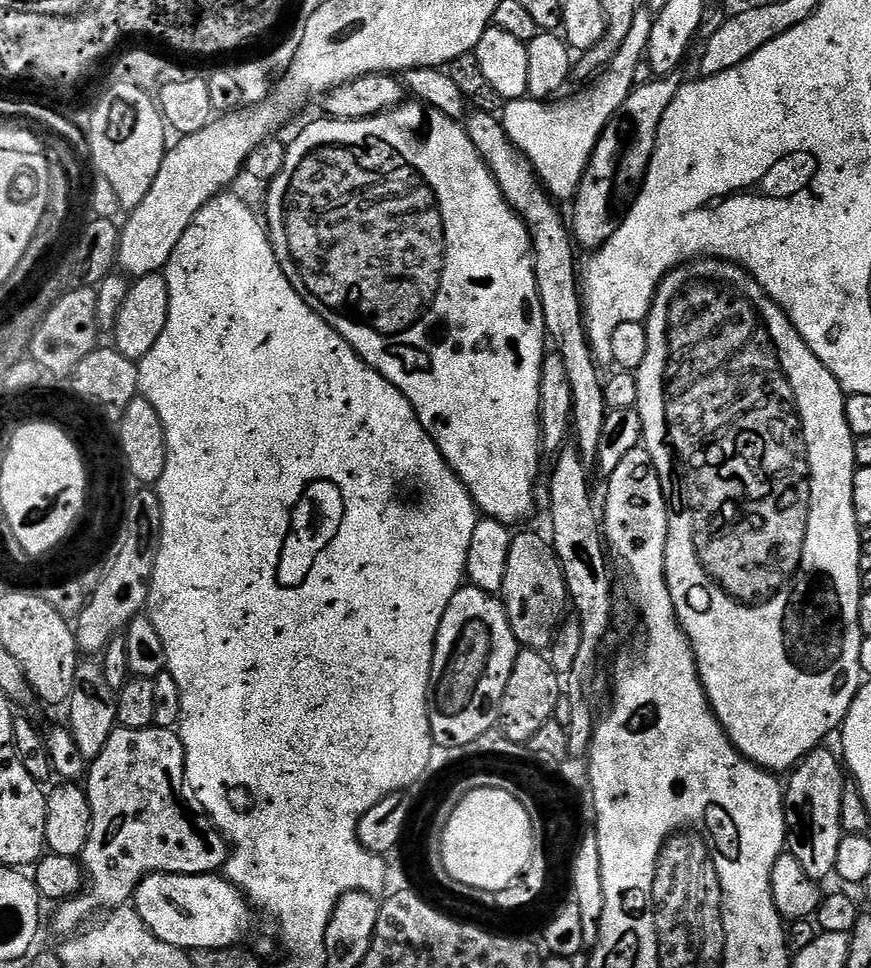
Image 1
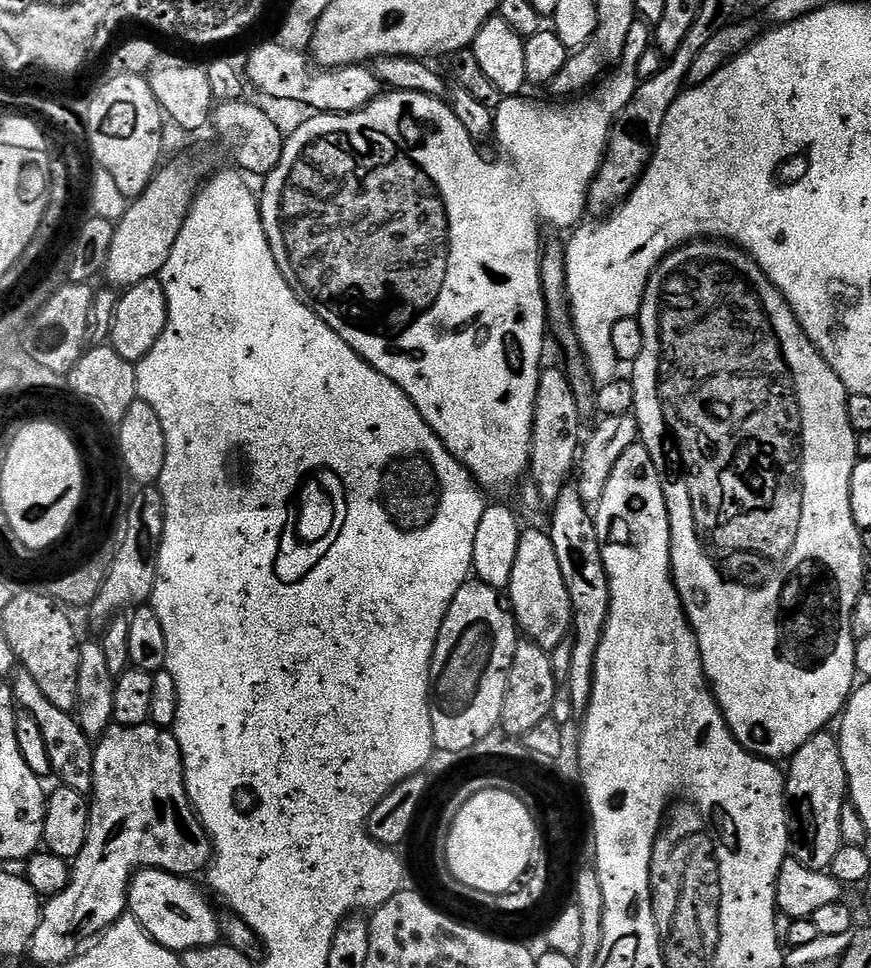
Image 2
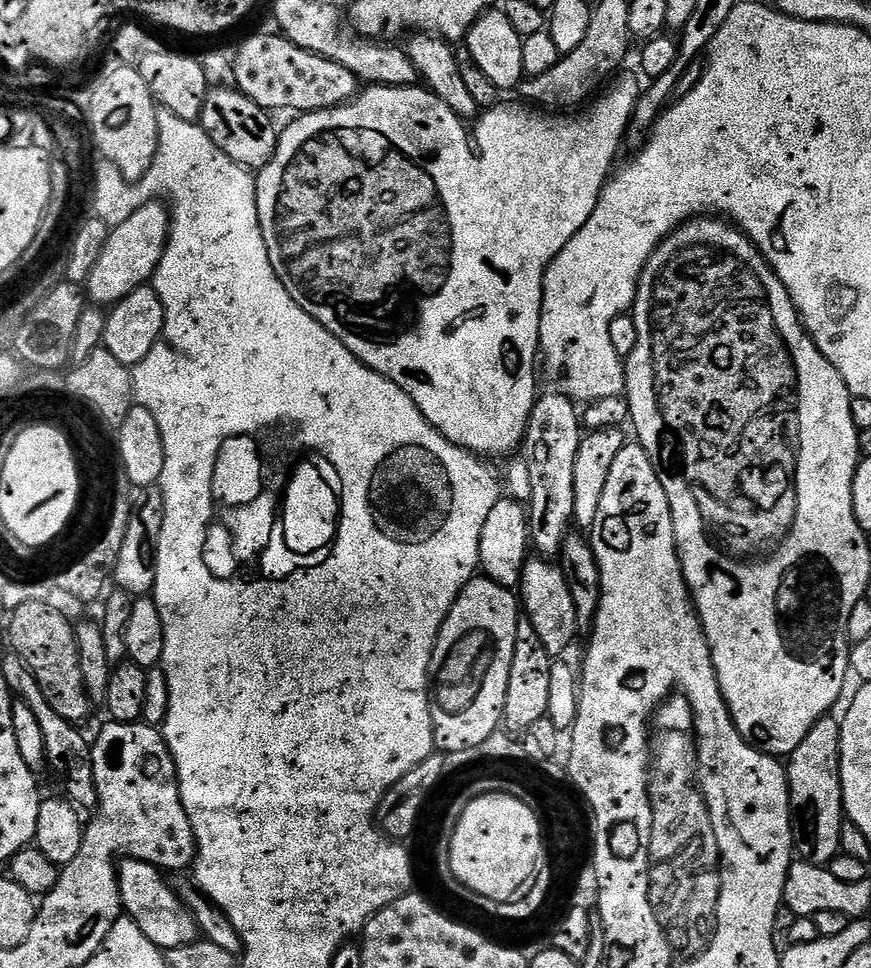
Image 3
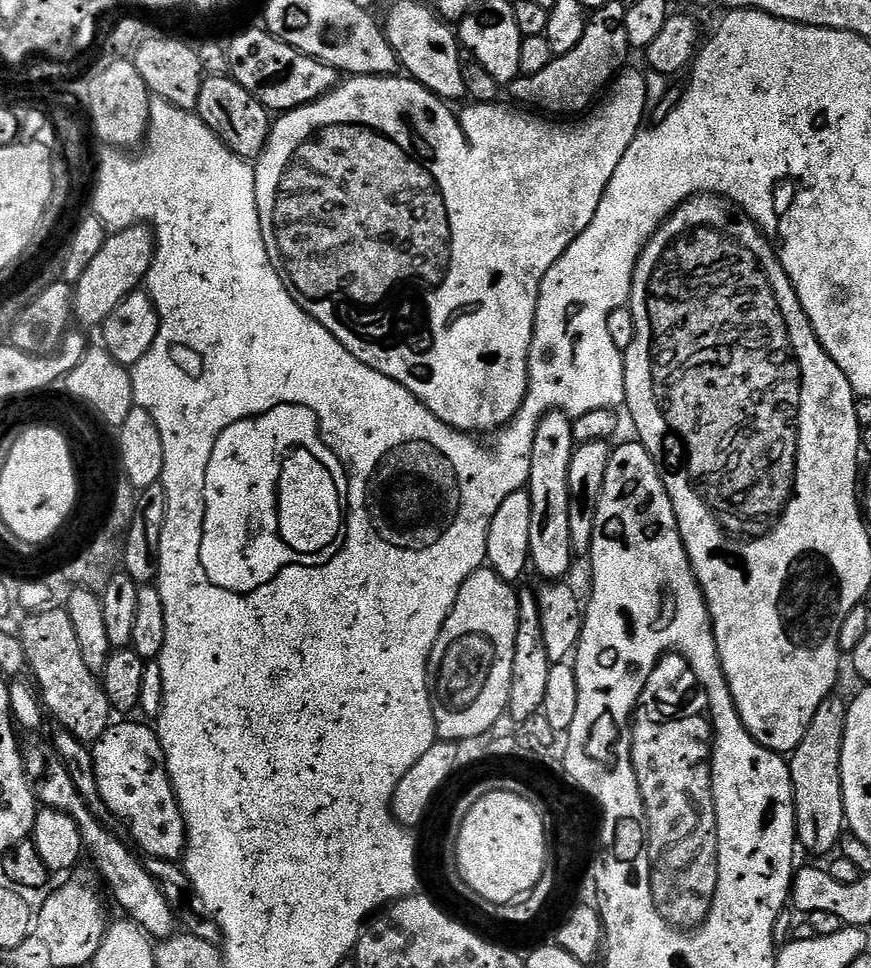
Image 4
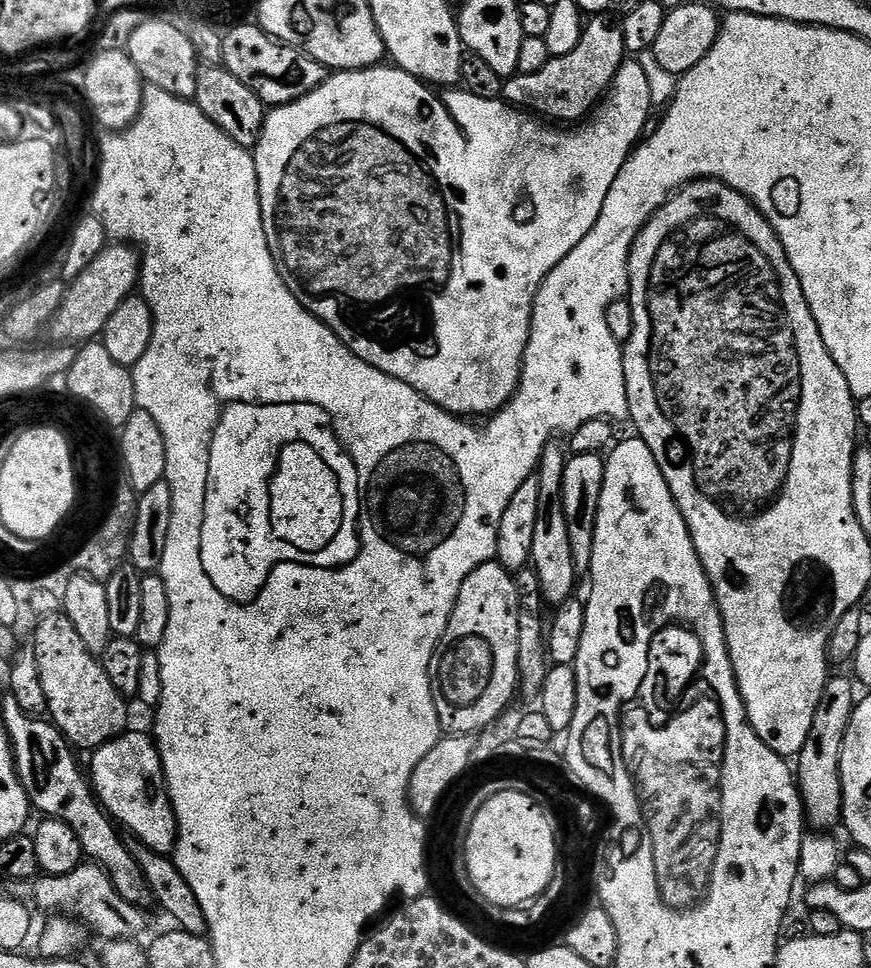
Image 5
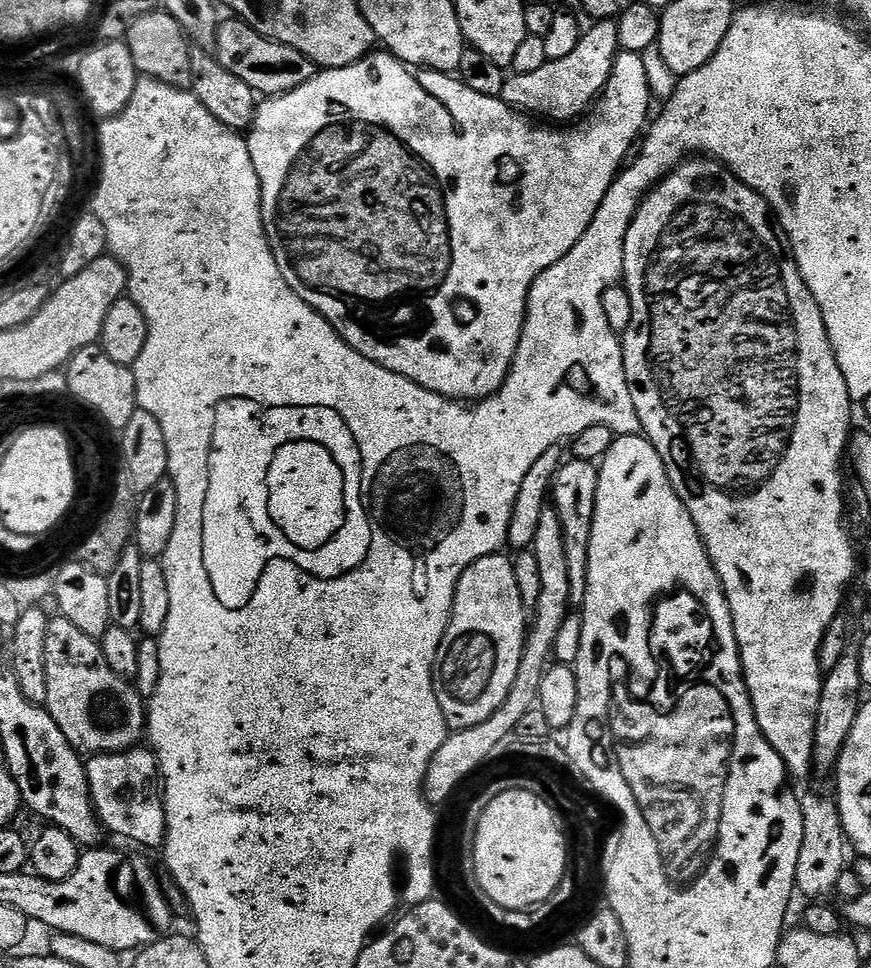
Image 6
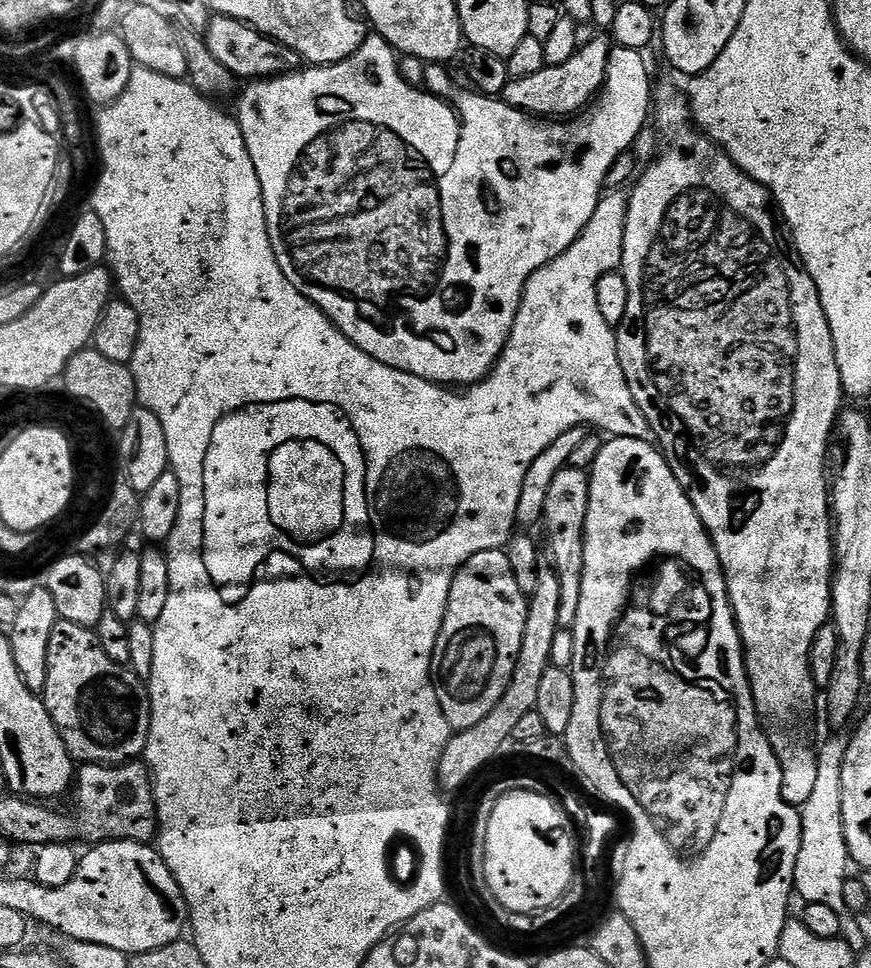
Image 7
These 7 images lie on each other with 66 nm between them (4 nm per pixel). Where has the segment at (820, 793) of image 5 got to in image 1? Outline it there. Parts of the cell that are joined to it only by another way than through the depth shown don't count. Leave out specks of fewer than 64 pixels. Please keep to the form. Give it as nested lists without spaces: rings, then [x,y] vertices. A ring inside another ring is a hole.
[[[828,746],[816,748],[805,756],[795,768],[791,769],[784,788],[784,830],[786,848],[794,858],[798,858],[798,866],[811,880],[823,882],[827,876],[833,875],[838,846],[842,839],[840,826],[840,797],[846,786],[842,784],[842,764]]]

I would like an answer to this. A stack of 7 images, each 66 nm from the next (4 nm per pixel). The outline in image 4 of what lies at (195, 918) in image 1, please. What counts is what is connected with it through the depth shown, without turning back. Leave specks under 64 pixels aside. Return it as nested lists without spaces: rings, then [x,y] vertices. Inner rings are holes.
[[[47,739],[36,740],[33,744],[25,743],[22,755],[24,757],[24,773],[28,775],[28,781],[37,801],[43,807],[62,810],[62,814],[70,814],[70,818],[74,818],[74,822],[78,822],[78,830],[84,839],[85,853],[89,857],[92,855],[92,860],[96,863],[101,878],[108,883],[108,888],[112,891],[117,906],[124,911],[121,913],[127,919],[134,921],[143,932],[147,932],[149,937],[155,938],[157,941],[166,940],[173,935],[172,915],[174,915],[174,909],[160,892],[158,881],[148,873],[145,861],[129,845],[123,844],[114,835],[108,833],[97,822],[93,814],[90,814],[86,802],[79,796],[78,790],[74,790],[74,782],[71,781],[70,774],[66,774],[66,766],[58,758],[51,743]]]

